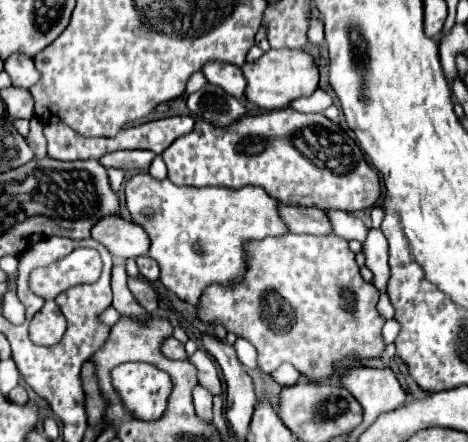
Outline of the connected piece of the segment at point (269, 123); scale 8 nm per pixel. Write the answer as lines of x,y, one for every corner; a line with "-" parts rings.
282,108
268,114
252,114
242,120
232,122
230,126
212,126
206,120
198,120
190,136
176,140
164,154
168,166
168,180
176,186
224,186
224,188
242,188
242,186
262,186
272,196
278,196
282,204
320,208
320,210
342,210
356,212
372,208
380,194
380,176
366,162
360,146
324,114
302,114
292,108

